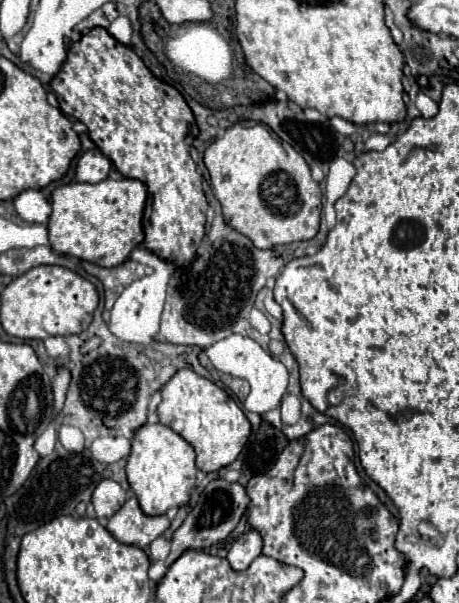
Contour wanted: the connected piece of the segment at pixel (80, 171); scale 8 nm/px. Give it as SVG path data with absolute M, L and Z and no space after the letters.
M98 148L84 152L76 166L78 182L102 182L104 178L108 178L108 172L110 160Z

